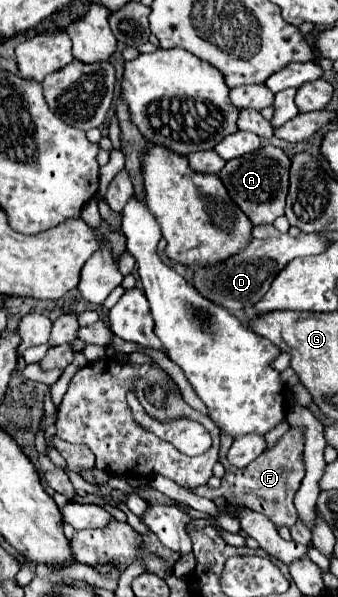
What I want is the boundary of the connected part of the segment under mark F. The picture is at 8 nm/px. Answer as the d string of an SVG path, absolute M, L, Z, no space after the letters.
M291 426L271 450L265 450L255 462L251 462L245 468L229 466L227 460L219 458L219 462L225 466L225 476L221 478L221 486L217 488L219 496L227 498L227 502L245 504L247 508L265 514L269 520L273 520L275 526L291 528L297 522L297 510L293 506L293 496L305 476L303 446L305 446L303 428Z

